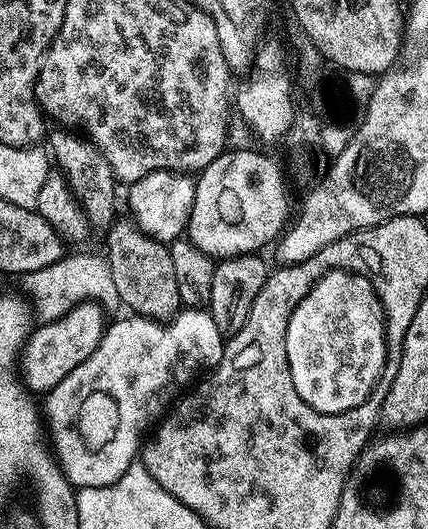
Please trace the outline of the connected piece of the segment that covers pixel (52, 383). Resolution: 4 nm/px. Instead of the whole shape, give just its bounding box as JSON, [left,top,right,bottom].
[20,300,108,396]

